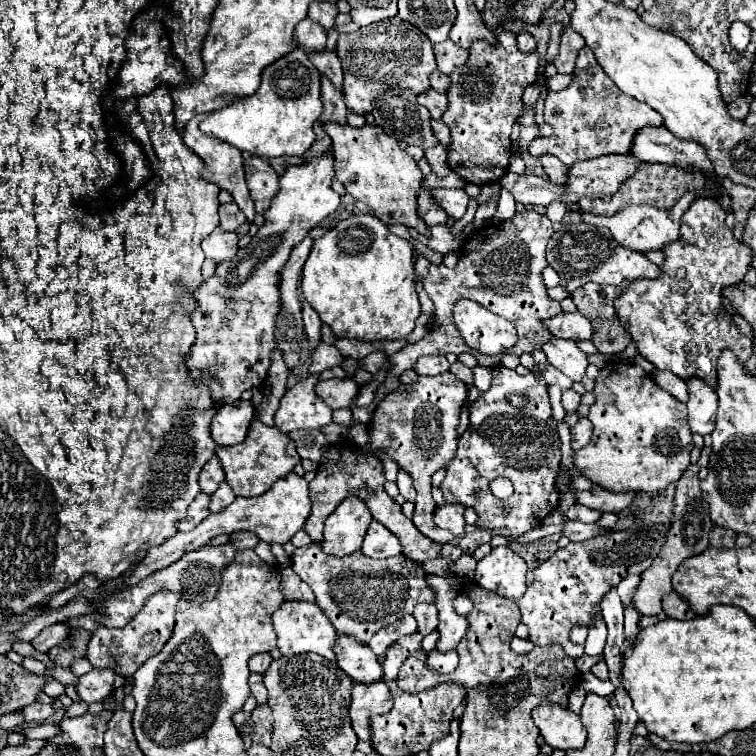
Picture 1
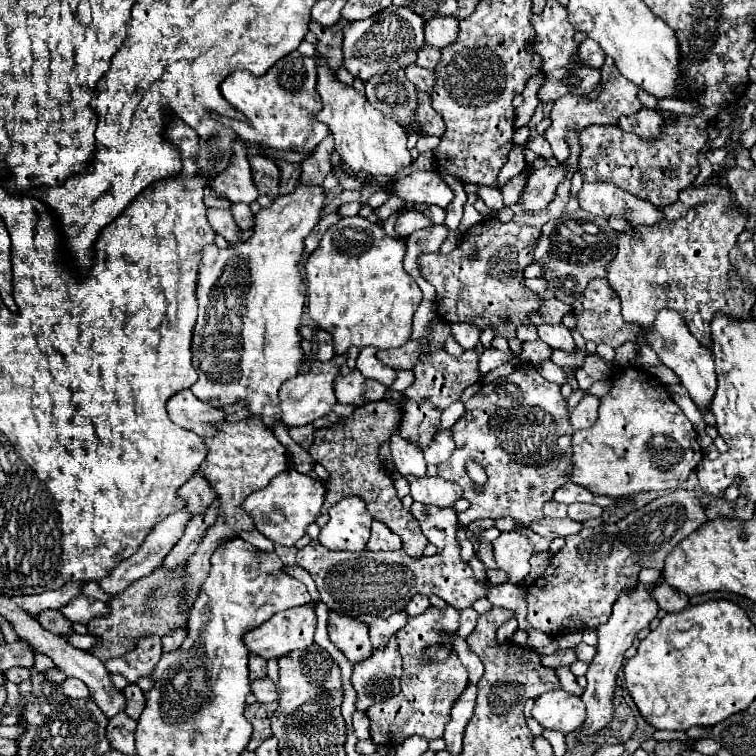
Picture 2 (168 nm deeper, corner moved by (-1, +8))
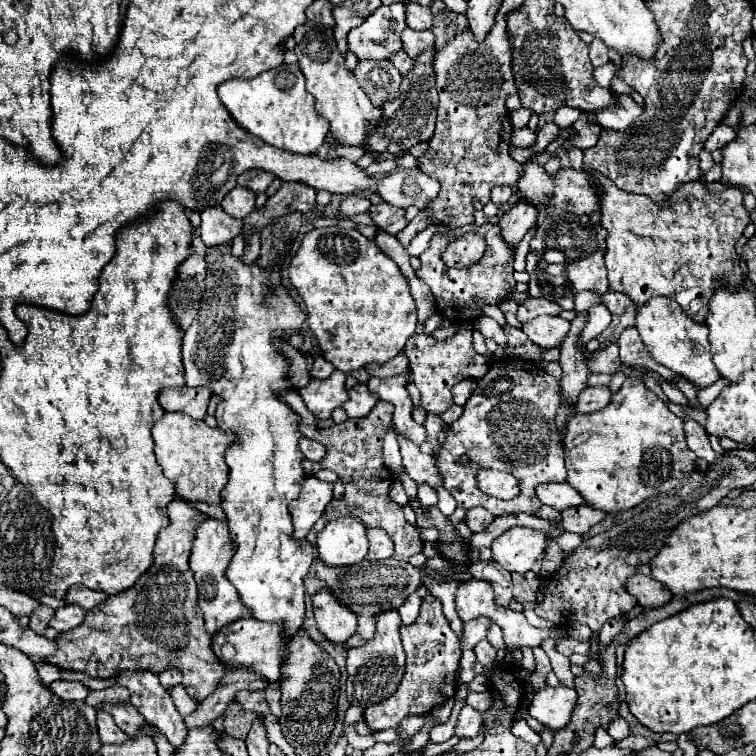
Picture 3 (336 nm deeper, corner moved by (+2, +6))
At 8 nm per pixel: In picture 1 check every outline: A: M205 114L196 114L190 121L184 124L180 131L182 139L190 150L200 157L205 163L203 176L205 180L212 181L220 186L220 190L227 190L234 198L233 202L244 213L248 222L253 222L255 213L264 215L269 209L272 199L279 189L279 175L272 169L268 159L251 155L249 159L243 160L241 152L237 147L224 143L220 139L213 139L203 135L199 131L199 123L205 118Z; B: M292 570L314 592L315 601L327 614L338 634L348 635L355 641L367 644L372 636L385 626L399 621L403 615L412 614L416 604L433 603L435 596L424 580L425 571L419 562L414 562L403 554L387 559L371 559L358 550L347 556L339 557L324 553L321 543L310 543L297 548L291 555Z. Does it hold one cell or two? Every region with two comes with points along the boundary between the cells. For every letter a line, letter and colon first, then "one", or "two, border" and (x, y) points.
A: two, border (243, 160), (244, 179), (255, 212)
B: one

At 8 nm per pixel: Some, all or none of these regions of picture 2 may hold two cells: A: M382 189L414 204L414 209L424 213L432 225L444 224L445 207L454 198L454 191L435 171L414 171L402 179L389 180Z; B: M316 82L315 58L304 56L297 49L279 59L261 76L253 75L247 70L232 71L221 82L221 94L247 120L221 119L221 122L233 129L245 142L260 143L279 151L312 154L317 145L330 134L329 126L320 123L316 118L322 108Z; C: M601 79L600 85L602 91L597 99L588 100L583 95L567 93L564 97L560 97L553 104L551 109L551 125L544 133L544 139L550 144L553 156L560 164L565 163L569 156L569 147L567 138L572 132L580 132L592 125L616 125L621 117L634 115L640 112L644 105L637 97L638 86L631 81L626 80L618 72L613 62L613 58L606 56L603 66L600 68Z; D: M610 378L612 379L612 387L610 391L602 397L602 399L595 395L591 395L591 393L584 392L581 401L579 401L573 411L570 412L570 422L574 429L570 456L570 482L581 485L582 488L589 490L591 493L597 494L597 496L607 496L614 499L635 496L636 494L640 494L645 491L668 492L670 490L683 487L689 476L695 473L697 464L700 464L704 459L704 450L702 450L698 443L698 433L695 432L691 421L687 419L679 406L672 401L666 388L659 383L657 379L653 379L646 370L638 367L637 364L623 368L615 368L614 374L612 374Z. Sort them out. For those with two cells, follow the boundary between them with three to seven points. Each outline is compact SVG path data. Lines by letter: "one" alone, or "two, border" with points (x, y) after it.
A: two, border (414, 204), (437, 204), (444, 208)
B: one
C: one
D: two, border (601, 399), (596, 419), (593, 423), (586, 428), (574, 430)

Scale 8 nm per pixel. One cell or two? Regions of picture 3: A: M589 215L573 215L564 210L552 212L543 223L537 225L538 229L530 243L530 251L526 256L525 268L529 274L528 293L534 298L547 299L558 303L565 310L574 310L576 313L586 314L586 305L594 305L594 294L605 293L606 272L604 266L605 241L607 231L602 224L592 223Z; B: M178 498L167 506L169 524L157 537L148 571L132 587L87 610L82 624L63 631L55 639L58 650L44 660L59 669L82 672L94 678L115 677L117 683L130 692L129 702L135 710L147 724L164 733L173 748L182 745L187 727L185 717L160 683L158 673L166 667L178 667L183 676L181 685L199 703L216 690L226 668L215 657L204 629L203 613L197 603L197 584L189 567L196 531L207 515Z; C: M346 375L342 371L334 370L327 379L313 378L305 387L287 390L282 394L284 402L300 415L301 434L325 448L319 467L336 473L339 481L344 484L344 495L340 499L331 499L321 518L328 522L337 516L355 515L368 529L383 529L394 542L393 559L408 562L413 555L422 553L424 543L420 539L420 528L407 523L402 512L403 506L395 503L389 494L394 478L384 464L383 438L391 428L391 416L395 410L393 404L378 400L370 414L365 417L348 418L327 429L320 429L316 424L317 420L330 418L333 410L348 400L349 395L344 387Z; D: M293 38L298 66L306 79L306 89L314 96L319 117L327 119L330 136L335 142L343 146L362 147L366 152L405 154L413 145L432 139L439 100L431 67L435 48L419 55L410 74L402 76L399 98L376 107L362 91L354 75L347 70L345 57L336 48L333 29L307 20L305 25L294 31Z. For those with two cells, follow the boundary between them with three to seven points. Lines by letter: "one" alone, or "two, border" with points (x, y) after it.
A: two, border (595, 293), (580, 291), (574, 297), (573, 309)
B: two, border (157, 674), (149, 668), (126, 668), (122, 669), (116, 677)
C: two, border (297, 390), (305, 407), (316, 420)
D: two, border (381, 107), (382, 113), (378, 120), (378, 125), (369, 133), (362, 144), (363, 147)

